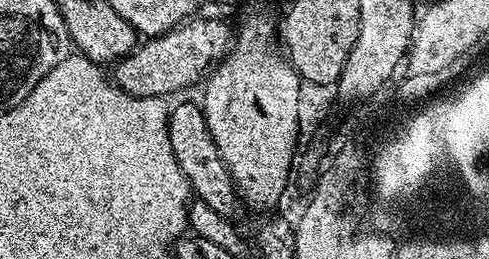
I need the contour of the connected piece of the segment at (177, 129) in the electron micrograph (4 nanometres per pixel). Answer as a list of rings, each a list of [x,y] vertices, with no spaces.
[[[195,102],[174,105],[169,112],[168,134],[171,149],[188,179],[193,194],[218,213],[229,214],[234,201],[236,202],[234,184],[228,166],[223,161],[211,135],[201,106]]]

